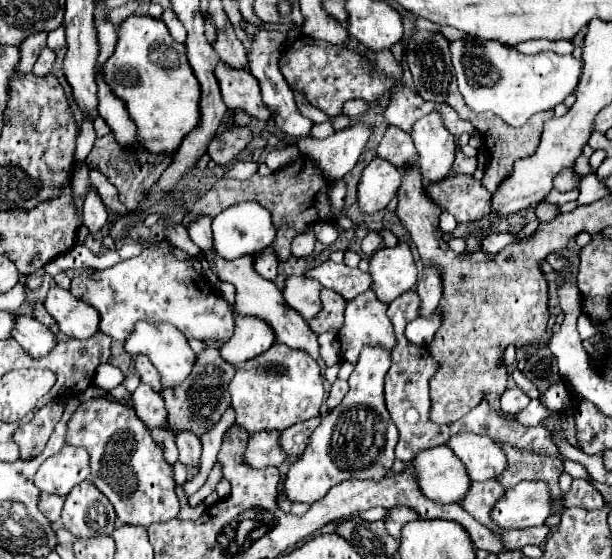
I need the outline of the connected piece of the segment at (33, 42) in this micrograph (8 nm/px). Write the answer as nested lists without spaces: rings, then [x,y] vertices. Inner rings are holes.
[[[35,32],[35,34],[27,36],[27,40],[23,40],[23,46],[19,48],[21,50],[21,60],[19,60],[19,66],[17,66],[21,72],[31,72],[31,68],[35,64],[35,58],[39,56],[41,48],[45,48],[45,42],[47,42],[45,32]]]

